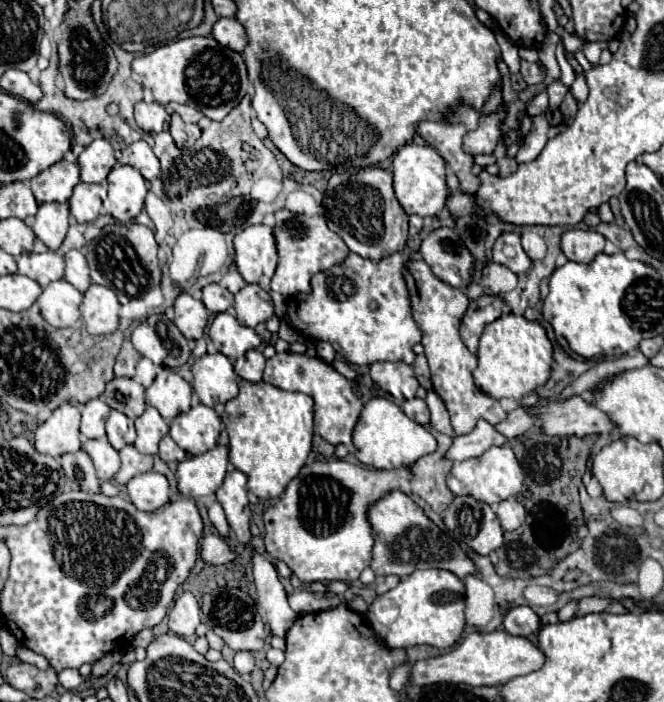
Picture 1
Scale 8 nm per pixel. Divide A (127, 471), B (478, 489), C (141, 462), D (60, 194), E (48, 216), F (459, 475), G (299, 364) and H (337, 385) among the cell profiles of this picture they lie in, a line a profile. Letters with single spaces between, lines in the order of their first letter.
A C
B F
D
E
G H

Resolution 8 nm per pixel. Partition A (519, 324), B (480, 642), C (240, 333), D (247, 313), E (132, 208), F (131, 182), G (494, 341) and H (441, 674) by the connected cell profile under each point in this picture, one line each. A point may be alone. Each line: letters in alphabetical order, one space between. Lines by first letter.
A G
B H
C
D
E F

